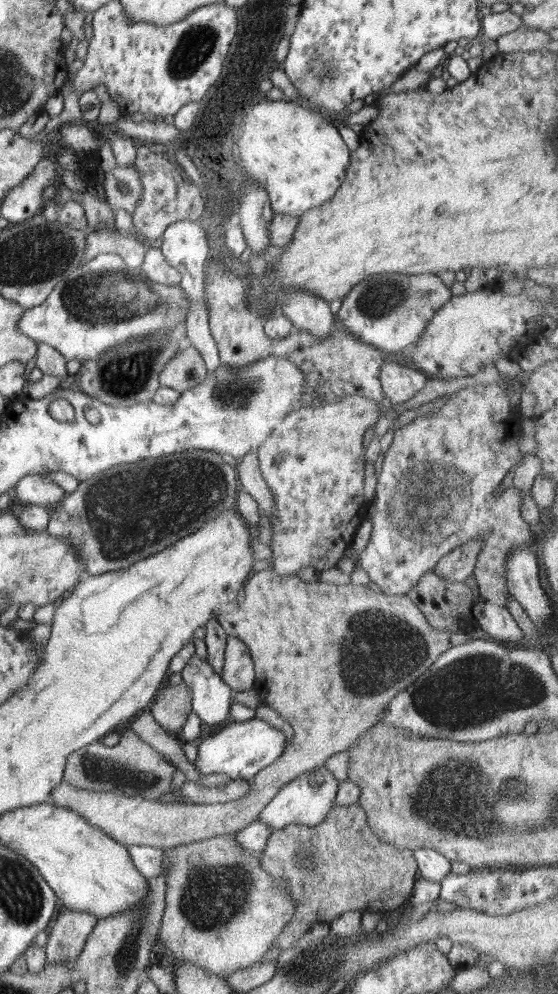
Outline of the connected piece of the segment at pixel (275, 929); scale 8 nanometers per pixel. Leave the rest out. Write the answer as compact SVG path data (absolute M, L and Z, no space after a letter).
M234 834L166 849L165 855L170 860L170 868L165 882L165 909L159 930L159 942L165 950L175 958L206 968L220 977L227 977L231 972L262 960L292 918L300 900L287 892L283 882L266 873L259 857L241 848Z

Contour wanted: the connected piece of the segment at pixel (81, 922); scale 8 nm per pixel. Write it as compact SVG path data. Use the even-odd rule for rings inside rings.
M74 909L60 914L54 926L47 931L47 943L44 946L47 962L73 965L96 926L97 919L96 915Z

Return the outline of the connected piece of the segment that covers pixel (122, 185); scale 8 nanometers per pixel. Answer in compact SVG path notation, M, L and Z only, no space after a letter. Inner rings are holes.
M133 164L117 166L112 173L105 173L105 195L111 209L126 210L132 214L141 197L142 185L139 172Z

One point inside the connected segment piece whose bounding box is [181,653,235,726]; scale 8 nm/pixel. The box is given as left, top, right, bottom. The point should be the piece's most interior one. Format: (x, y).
(211, 697)

